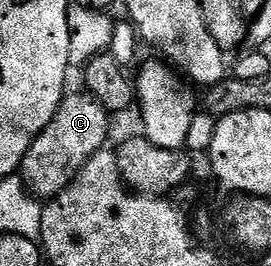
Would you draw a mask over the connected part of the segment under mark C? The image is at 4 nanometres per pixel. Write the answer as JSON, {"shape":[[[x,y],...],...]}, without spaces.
{"shape":[[[87,93],[80,95],[65,94],[58,105],[50,125],[30,145],[20,162],[19,174],[24,186],[41,201],[54,199],[62,189],[66,189],[82,165],[94,153],[105,150],[108,139],[108,119],[110,113],[94,96]]]}

